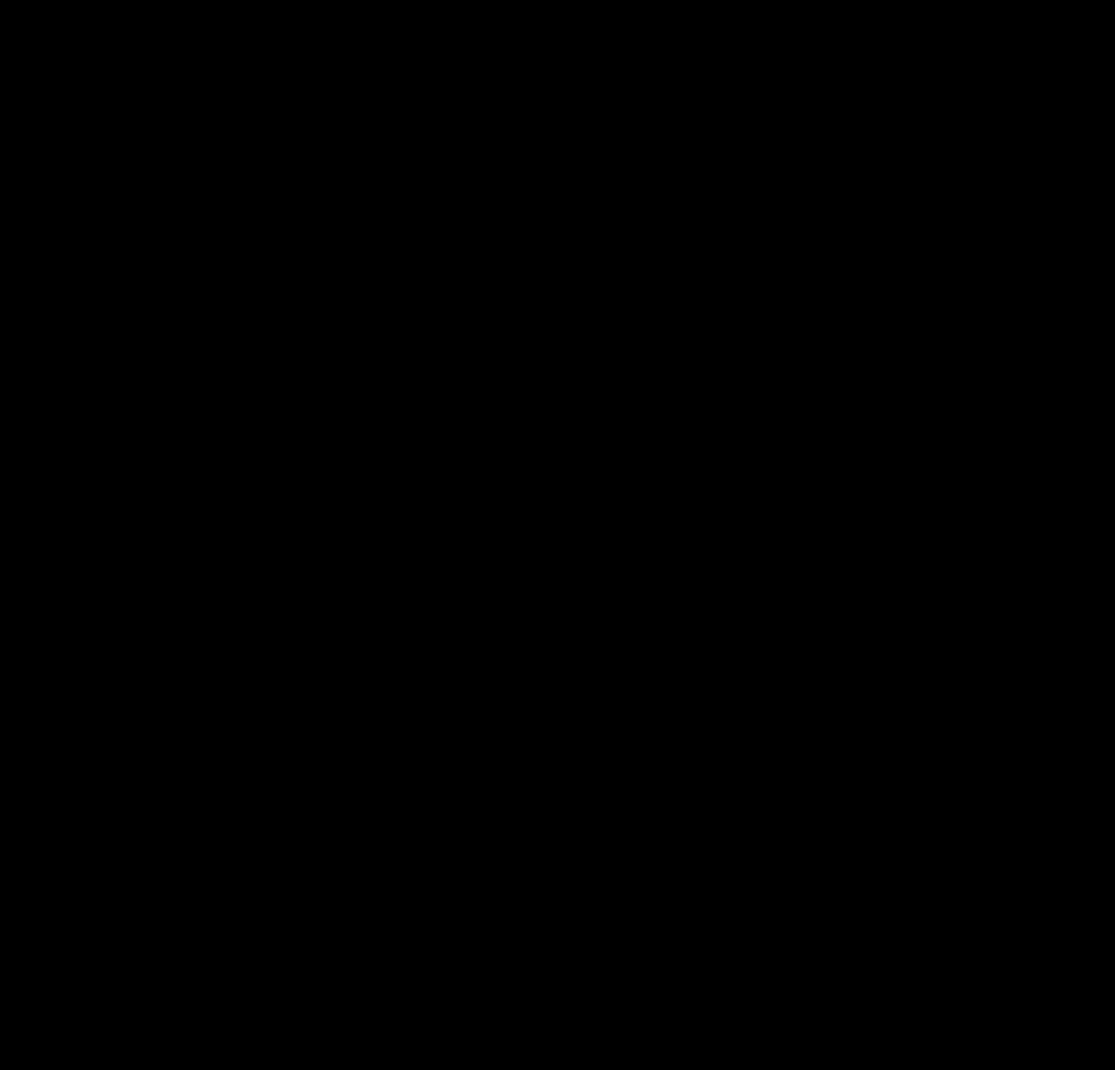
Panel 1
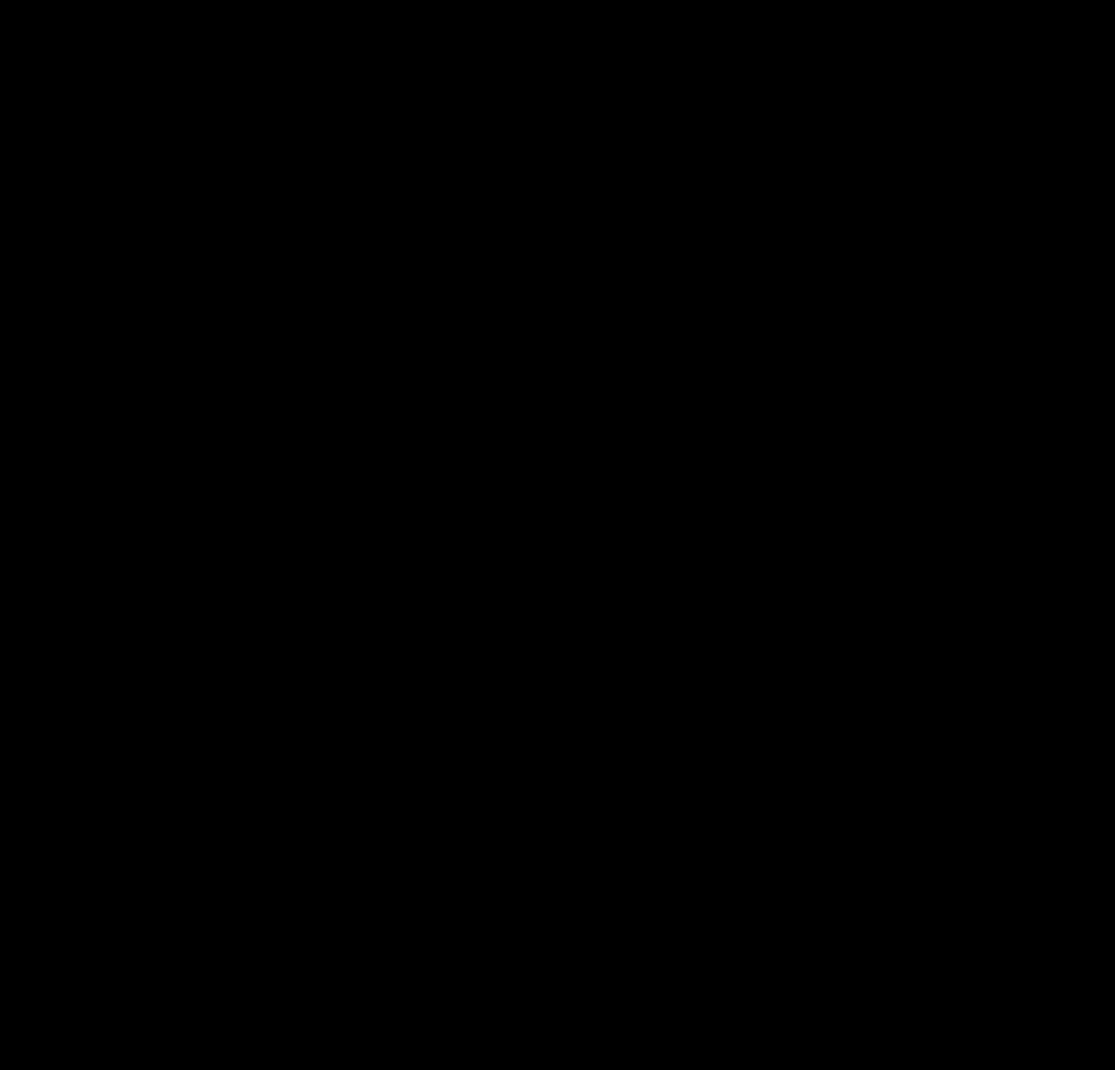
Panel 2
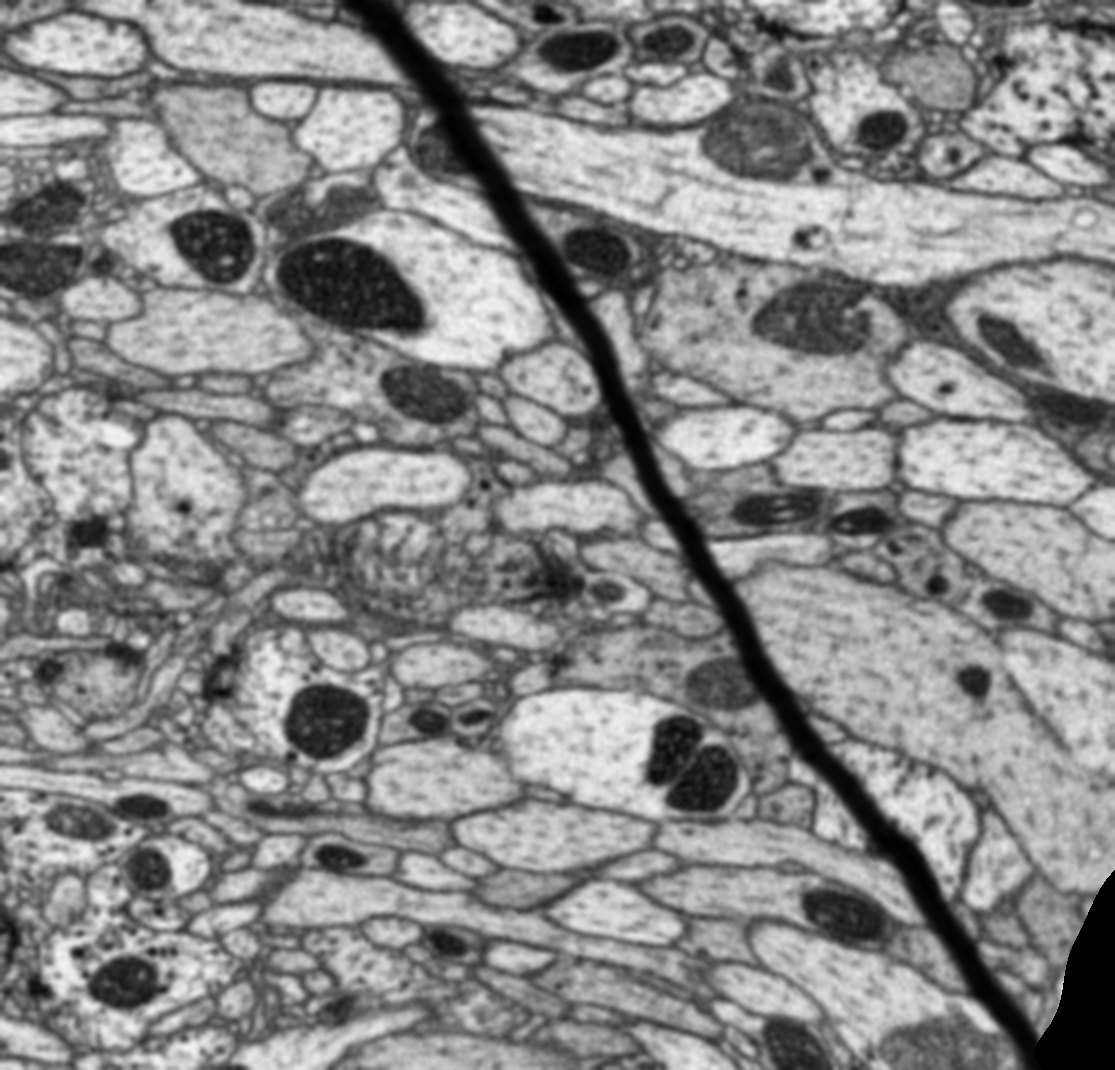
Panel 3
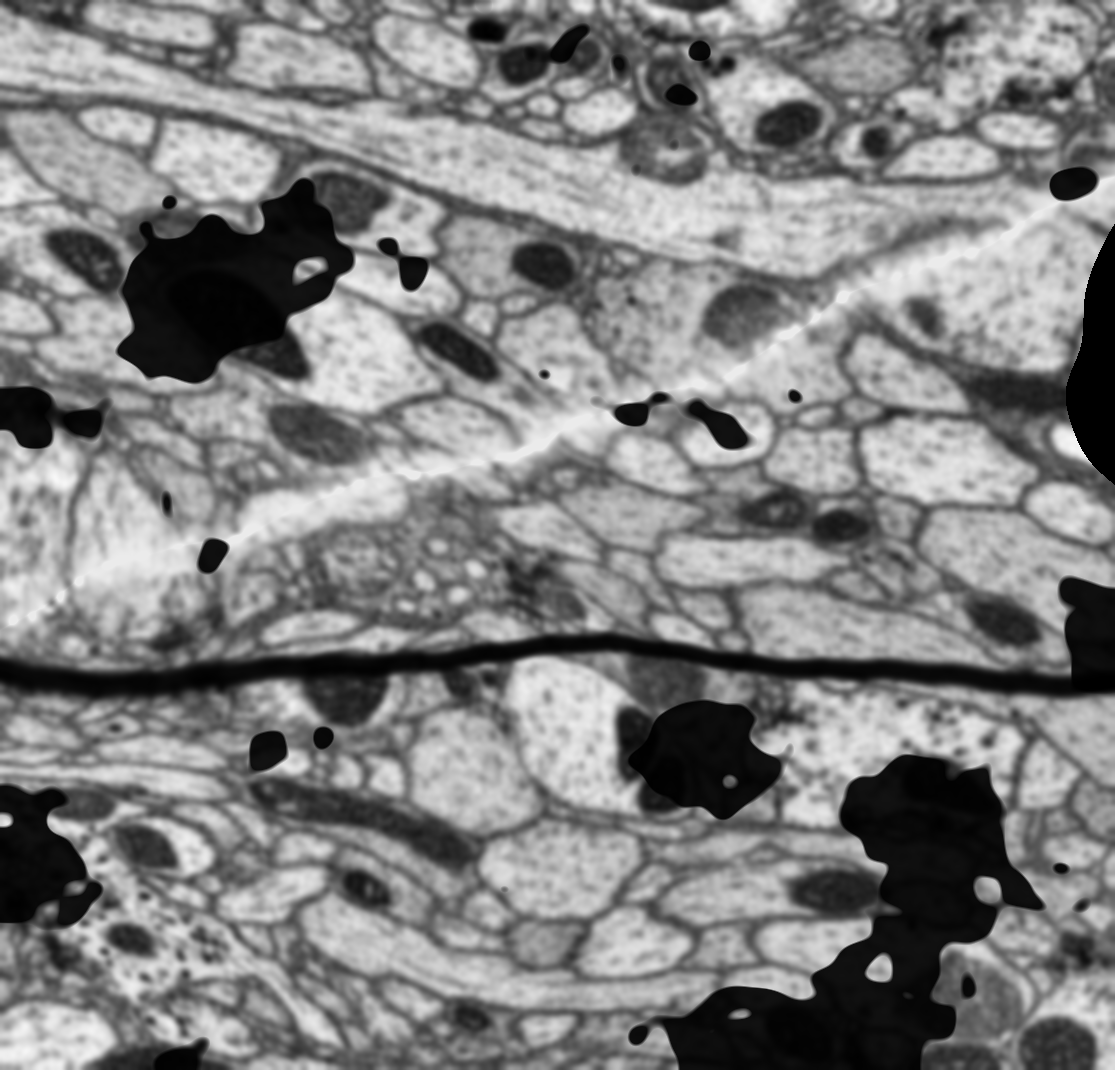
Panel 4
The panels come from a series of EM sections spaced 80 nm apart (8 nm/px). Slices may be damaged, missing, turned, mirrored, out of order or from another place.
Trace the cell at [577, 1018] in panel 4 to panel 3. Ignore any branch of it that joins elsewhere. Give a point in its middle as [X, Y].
[522, 960]

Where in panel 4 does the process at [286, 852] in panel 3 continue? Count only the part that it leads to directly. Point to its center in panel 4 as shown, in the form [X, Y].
[299, 847]

